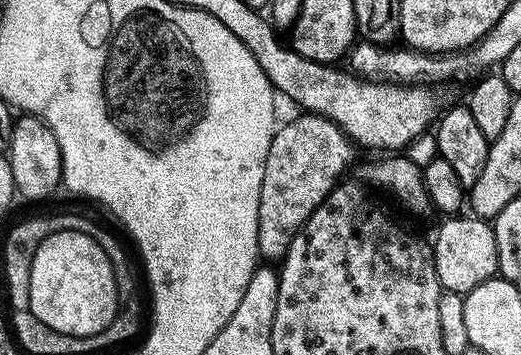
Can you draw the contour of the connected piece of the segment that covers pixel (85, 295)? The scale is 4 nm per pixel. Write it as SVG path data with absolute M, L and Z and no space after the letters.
M80 228L58 230L36 248L31 270L30 310L37 319L56 332L81 339L90 337L104 332L118 314L118 284L119 279L114 275L114 265L109 262L104 249L100 248L92 236L85 235Z

